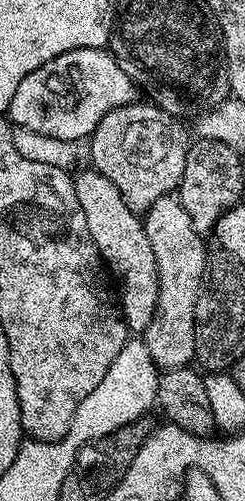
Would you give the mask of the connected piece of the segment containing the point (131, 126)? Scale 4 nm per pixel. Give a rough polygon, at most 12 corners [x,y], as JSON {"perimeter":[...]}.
{"perimeter":[[134,100],[87,139],[92,169],[140,216],[180,187],[182,119]]}

